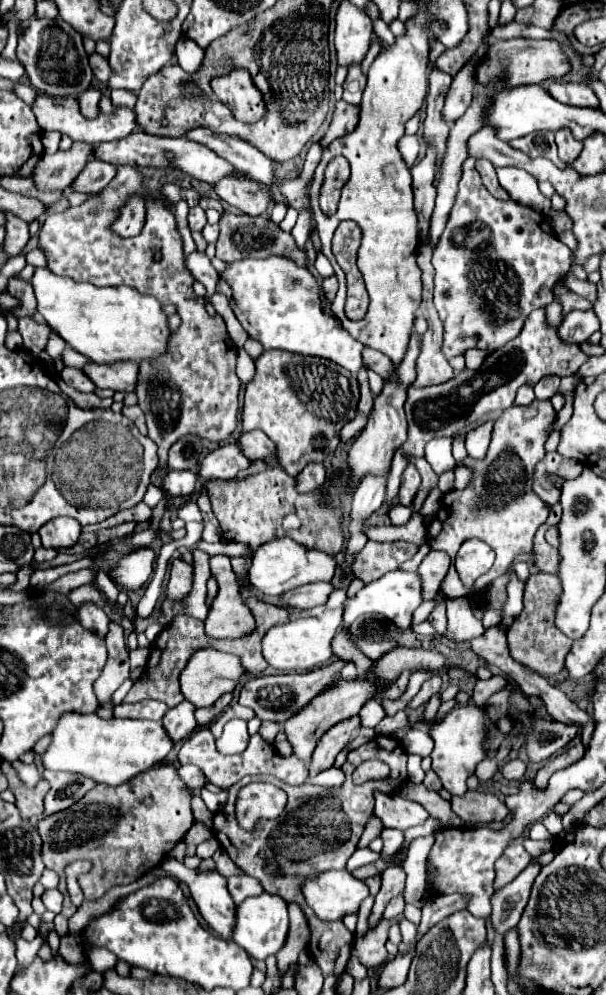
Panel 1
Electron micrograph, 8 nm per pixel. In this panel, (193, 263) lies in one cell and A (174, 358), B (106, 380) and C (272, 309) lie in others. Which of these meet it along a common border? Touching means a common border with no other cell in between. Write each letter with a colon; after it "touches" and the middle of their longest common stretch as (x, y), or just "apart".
A: touches (187, 270)
B: apart
C: touches (216, 281)

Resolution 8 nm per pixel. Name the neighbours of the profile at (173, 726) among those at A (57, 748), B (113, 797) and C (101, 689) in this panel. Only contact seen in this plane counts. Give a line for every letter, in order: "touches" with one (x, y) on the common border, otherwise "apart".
A: touches (166, 732)
B: apart
C: apart

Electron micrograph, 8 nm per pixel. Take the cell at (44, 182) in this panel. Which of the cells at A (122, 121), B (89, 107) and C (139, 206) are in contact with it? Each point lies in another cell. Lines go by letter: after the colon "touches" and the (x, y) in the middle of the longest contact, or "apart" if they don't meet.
A: touches (84, 141)
B: apart
C: apart

